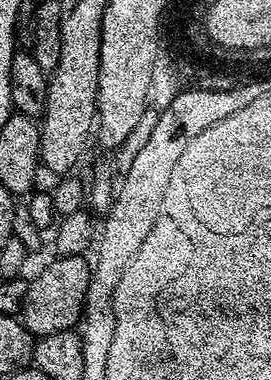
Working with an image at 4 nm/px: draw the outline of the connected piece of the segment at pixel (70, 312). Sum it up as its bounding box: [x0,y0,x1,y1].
[20,255,87,338]

